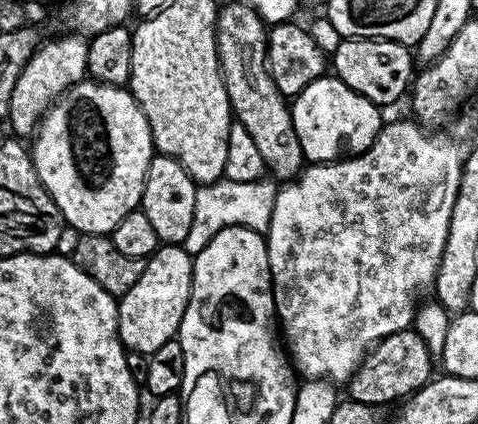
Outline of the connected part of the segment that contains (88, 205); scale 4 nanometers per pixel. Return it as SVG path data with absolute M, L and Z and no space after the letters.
M92 80L77 82L71 89L66 90L65 93L46 110L44 118L41 119L40 126L38 126L35 131L35 137L32 141L33 140L33 146L31 142L33 163L35 164L35 172L39 176L43 188L47 188L51 200L55 200L55 204L59 208L59 212L65 218L66 223L76 228L81 234L112 235L115 224L119 224L119 220L123 220L123 216L127 216L127 212L131 212L140 207L141 193L143 192L143 184L147 176L147 168L155 151L153 148L151 128L147 124L147 116L143 116L143 108L139 108L139 104L133 99L133 93L126 87L112 86L106 82L95 82Z

